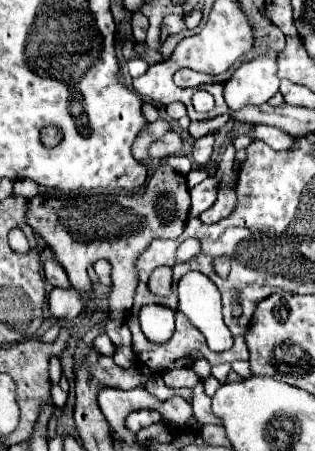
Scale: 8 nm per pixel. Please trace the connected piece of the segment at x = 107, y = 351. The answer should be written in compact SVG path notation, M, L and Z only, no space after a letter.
M100 334L100 336L94 340L94 346L96 346L98 352L102 352L104 356L114 356L114 354L116 354L116 346L112 344L112 340L110 340L106 334Z

